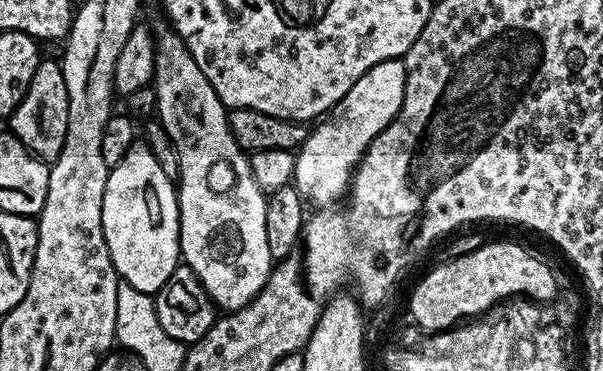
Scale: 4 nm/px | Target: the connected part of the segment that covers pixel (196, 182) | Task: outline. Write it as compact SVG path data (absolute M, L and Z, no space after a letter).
M155 33L156 110L178 154L180 254L217 309L237 312L264 288L274 261L266 246L266 193L254 182L250 162L228 125L229 109L198 70L178 33Z

